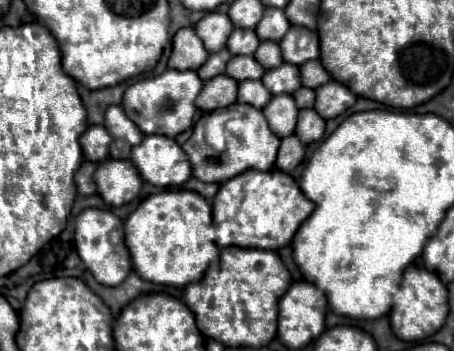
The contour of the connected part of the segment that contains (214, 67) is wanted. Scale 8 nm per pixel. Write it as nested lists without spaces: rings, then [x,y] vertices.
[[[226,48],[220,50],[218,54],[210,54],[210,58],[206,60],[206,64],[198,70],[200,80],[210,80],[210,78],[222,74],[224,68],[226,68],[226,62],[228,62],[230,58],[232,58],[232,56],[230,56],[230,52],[228,52]]]

